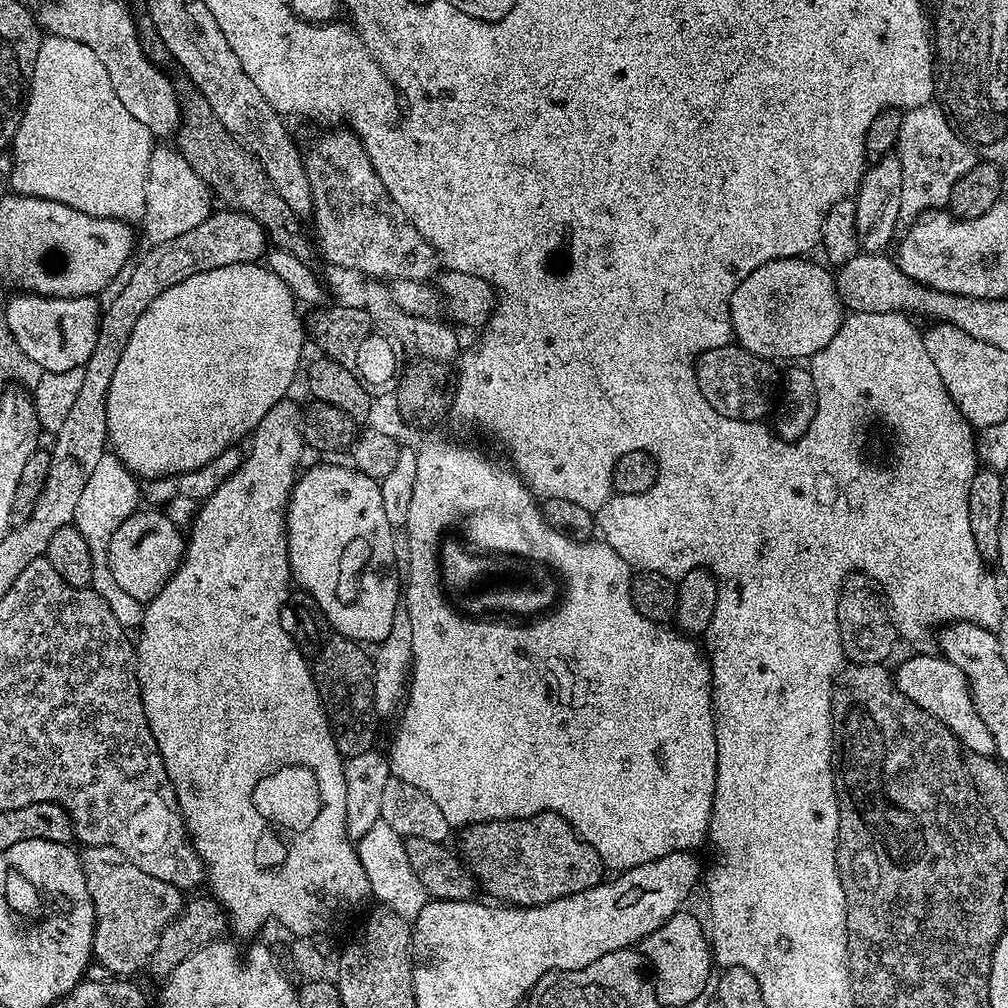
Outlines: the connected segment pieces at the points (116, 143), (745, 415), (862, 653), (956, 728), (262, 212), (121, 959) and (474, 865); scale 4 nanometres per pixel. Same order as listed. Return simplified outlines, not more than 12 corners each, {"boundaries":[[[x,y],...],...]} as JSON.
{"boundaries":[[[45,35],[10,188],[140,222],[154,137]],[[739,346],[698,357],[718,414],[763,421],[778,392],[773,361]],[[845,578],[838,598],[844,656],[884,664],[898,628],[877,580]],[[943,655],[912,656],[894,672],[910,702],[968,752],[996,743],[966,674]],[[185,99],[175,147],[229,209],[255,216],[277,249],[311,261],[301,221],[266,170]],[[114,846],[85,847],[92,955],[145,969],[182,911],[181,889]],[[554,810],[460,836],[491,899],[533,908],[605,879]]]}

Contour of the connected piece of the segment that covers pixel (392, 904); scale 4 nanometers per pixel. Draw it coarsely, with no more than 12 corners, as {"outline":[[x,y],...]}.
{"outline":[[385,820],[357,841],[369,891],[414,920],[429,900]]}

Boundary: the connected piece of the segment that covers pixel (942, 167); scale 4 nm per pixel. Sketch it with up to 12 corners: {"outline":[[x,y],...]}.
{"outline":[[946,114],[902,115],[901,217],[947,205],[978,157]]}

